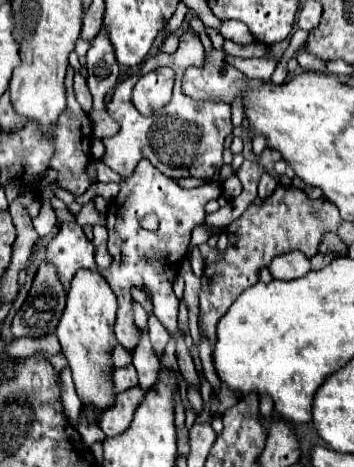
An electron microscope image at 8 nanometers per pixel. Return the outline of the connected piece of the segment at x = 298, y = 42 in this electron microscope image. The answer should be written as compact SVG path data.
M296 30L296 32L294 32L292 42L290 42L290 48L286 50L286 54L284 54L284 58L282 58L282 64L284 64L286 60L290 60L290 58L292 58L292 54L294 54L300 46L304 46L304 44L306 44L308 34L310 34L310 32L306 32L306 30Z

